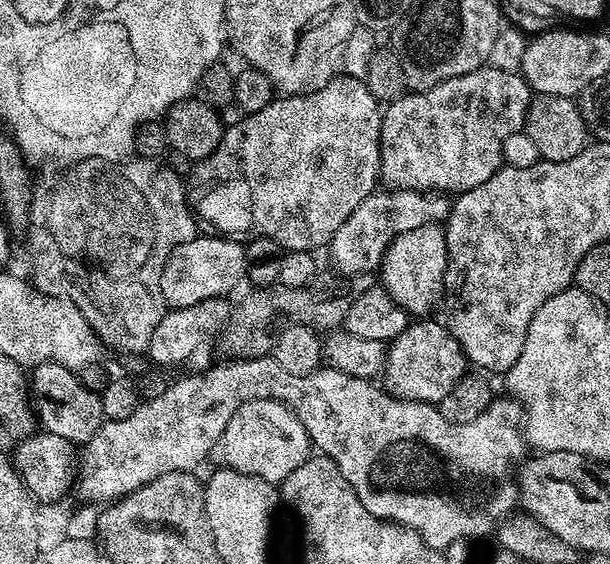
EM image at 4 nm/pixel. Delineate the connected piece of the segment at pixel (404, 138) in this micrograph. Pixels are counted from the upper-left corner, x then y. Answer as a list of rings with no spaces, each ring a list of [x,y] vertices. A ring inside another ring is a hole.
[[[489,67],[468,71],[468,75],[456,75],[444,83],[436,83],[436,87],[431,89],[403,93],[395,101],[389,102],[382,114],[382,130],[379,133],[379,147],[382,149],[381,180],[383,182],[387,181],[385,184],[391,190],[445,191],[450,195],[456,195],[472,187],[480,187],[480,183],[484,183],[484,179],[492,179],[492,175],[496,175],[496,171],[503,168],[502,152],[506,149],[506,140],[513,133],[521,134],[523,132],[531,100],[532,90],[521,72],[509,73],[508,71],[500,71]]]

